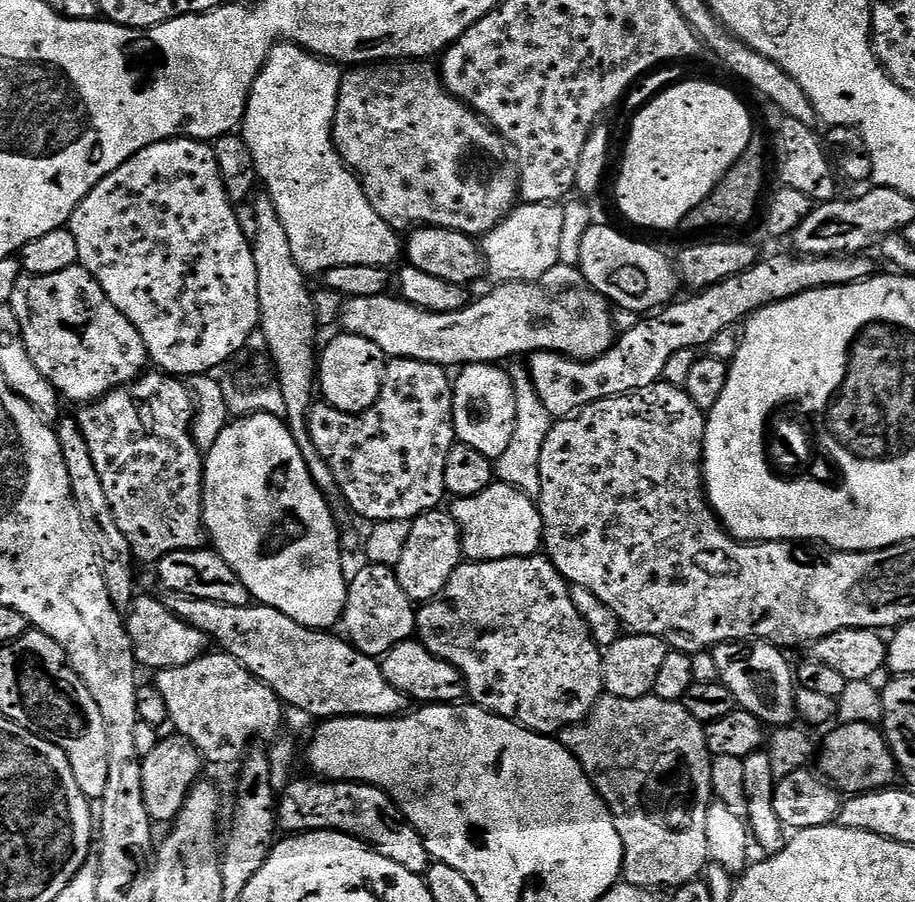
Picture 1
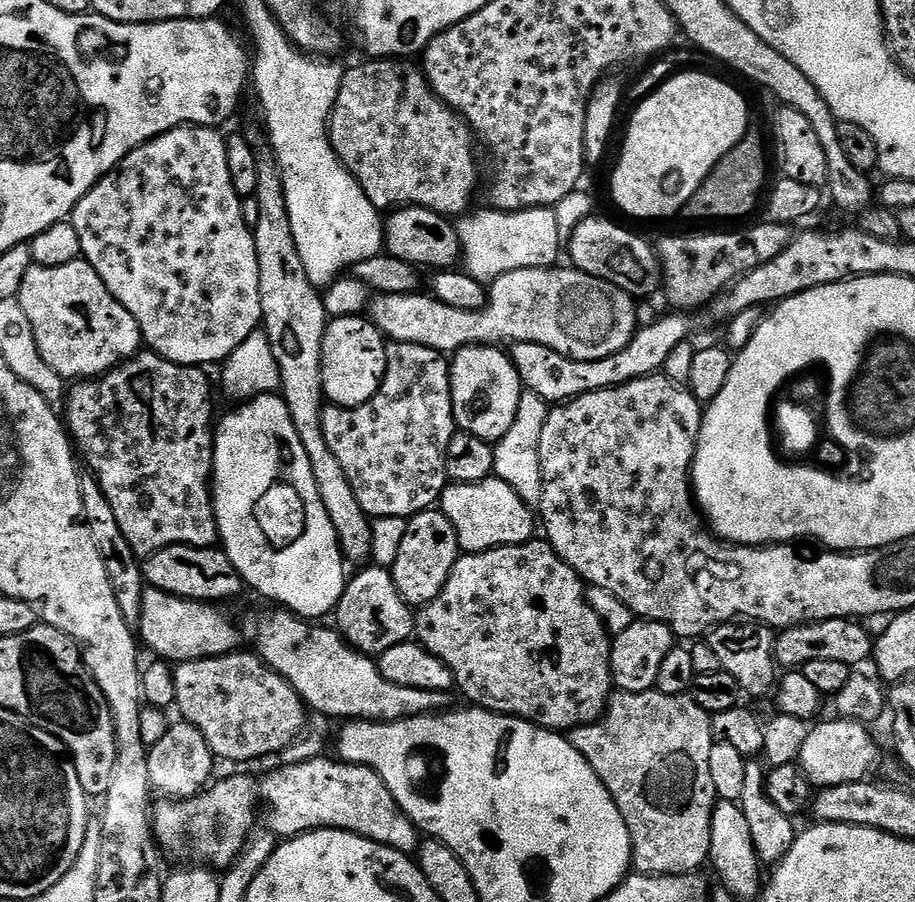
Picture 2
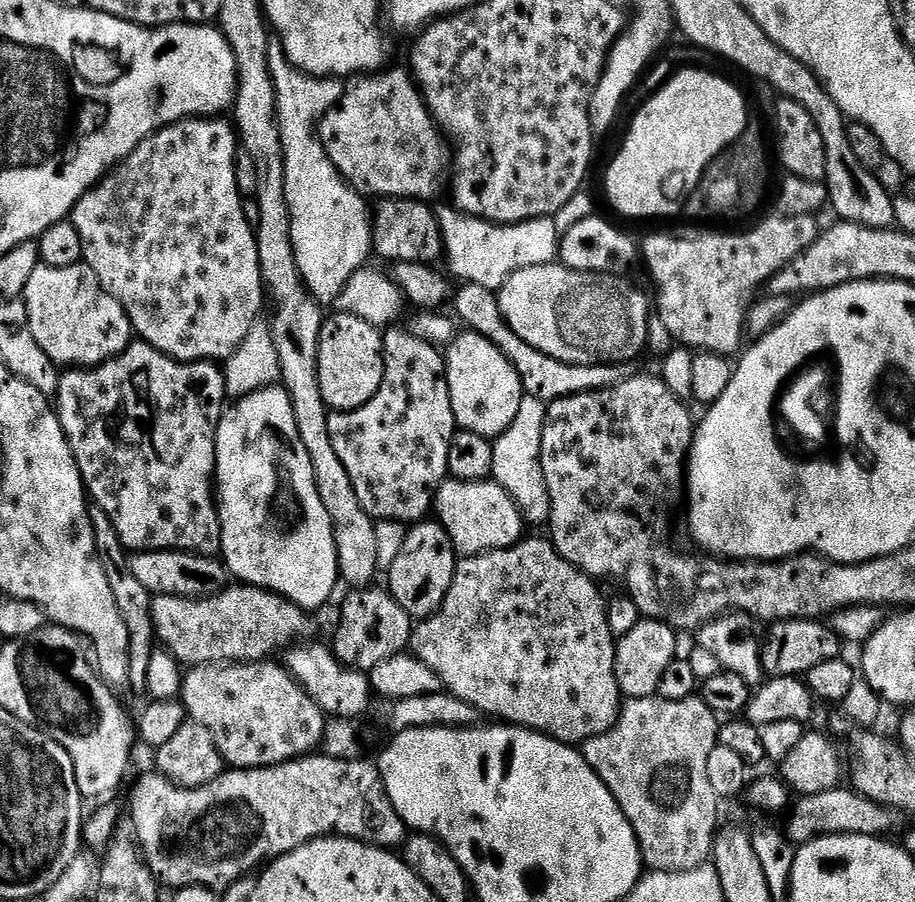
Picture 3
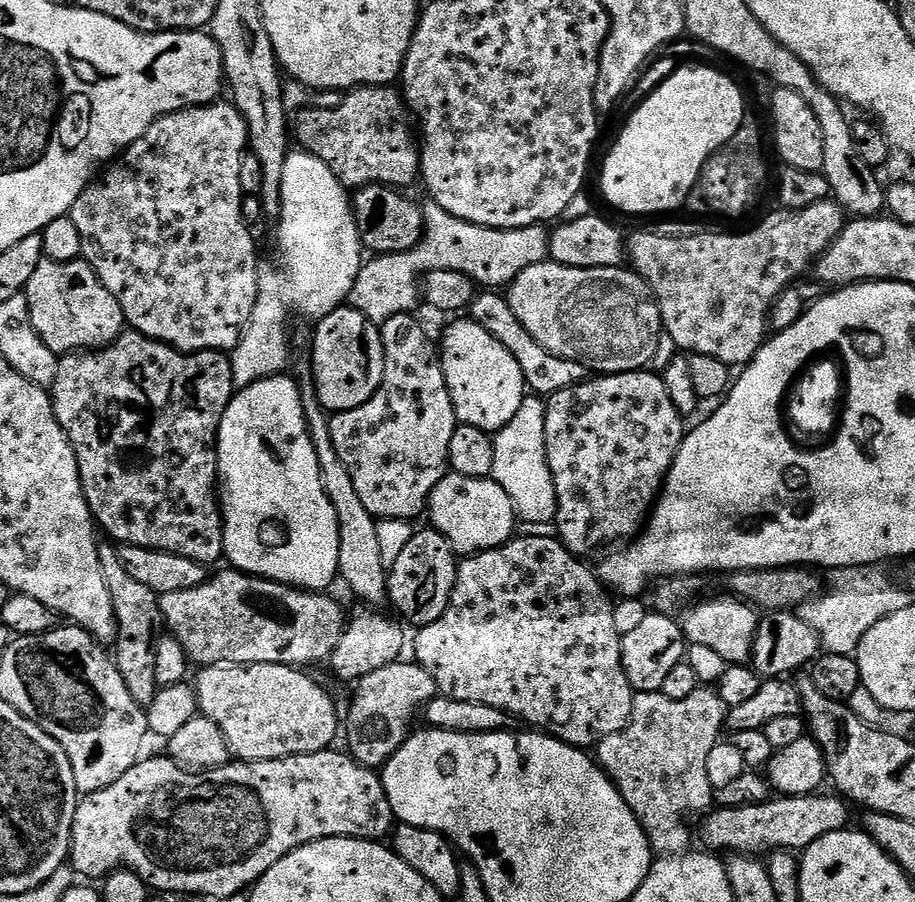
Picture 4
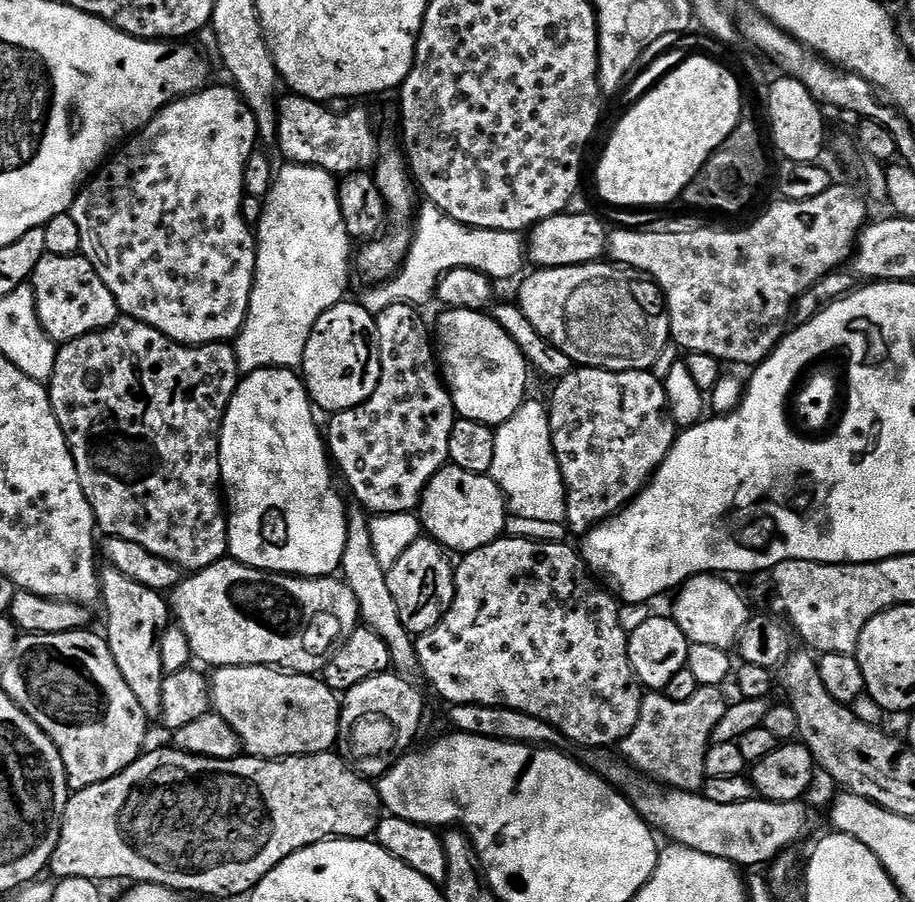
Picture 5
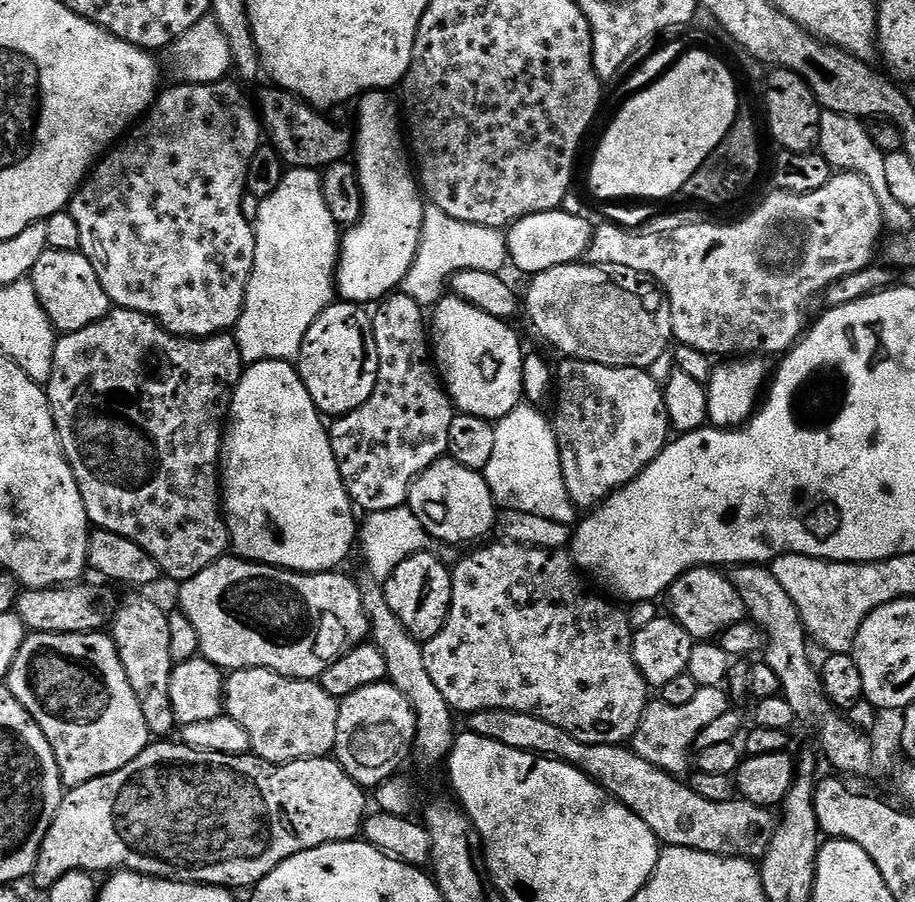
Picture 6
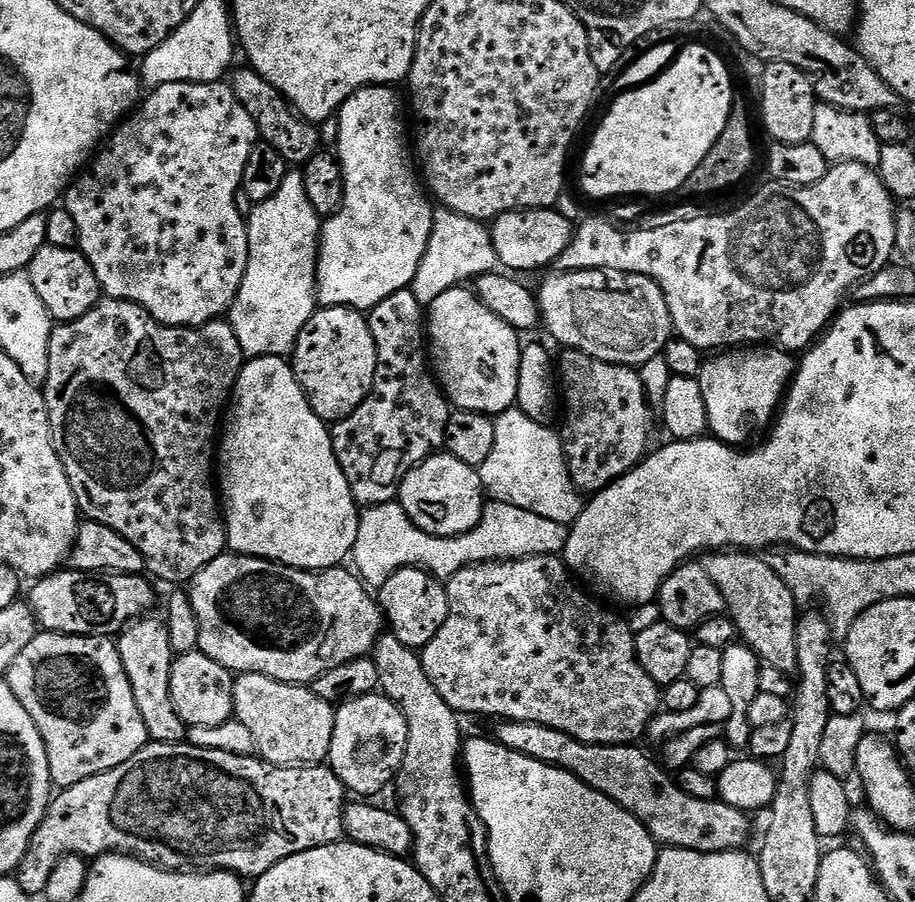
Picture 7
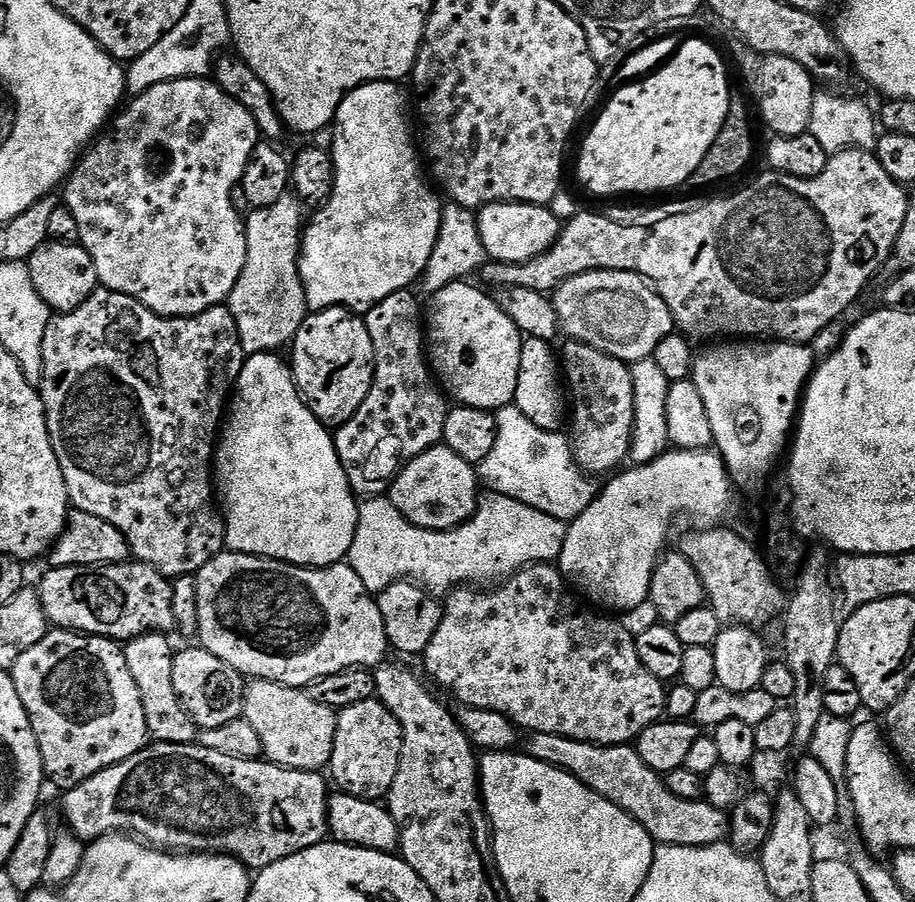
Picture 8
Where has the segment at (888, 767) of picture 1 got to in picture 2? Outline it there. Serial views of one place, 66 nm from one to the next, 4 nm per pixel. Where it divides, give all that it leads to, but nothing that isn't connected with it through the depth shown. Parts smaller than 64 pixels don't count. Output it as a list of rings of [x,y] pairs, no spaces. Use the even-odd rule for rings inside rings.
[[[833,719],[813,723],[802,739],[798,767],[816,790],[868,780],[880,756],[876,740],[865,725],[854,720]]]

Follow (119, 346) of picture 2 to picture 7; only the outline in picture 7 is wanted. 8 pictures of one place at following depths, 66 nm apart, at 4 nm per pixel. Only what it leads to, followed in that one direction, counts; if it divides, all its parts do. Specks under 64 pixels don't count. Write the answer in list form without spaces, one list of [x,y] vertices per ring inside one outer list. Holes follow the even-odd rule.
[[[47,243],[42,250],[38,250],[38,254],[34,254],[26,271],[53,321],[67,322],[82,318],[82,314],[86,314],[102,299],[102,289],[90,262],[76,248],[59,248]]]

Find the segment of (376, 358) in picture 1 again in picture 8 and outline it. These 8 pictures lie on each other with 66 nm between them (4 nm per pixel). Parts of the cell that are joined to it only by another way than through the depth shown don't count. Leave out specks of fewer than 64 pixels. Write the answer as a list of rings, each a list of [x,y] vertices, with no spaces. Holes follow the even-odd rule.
[[[339,306],[313,311],[305,315],[291,348],[292,377],[306,407],[326,426],[345,424],[358,406],[366,402],[376,363],[372,339],[363,319],[355,311]]]

